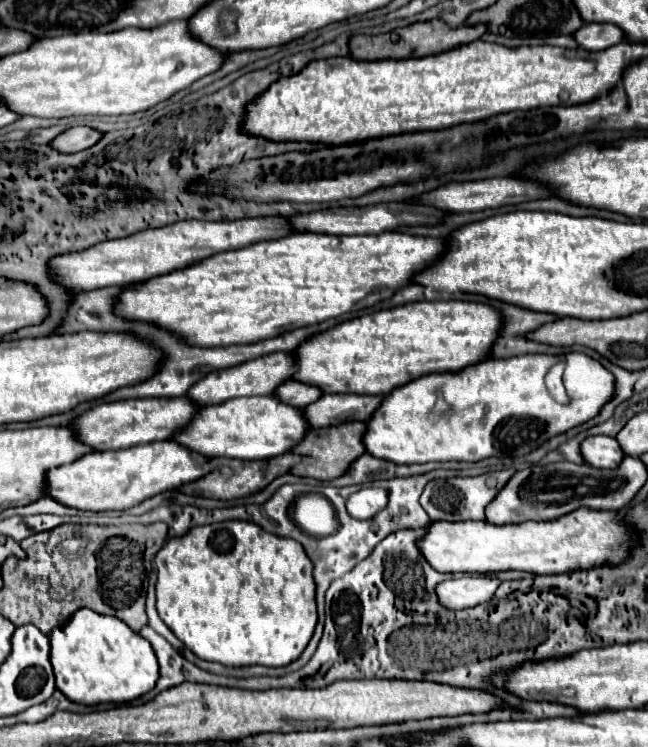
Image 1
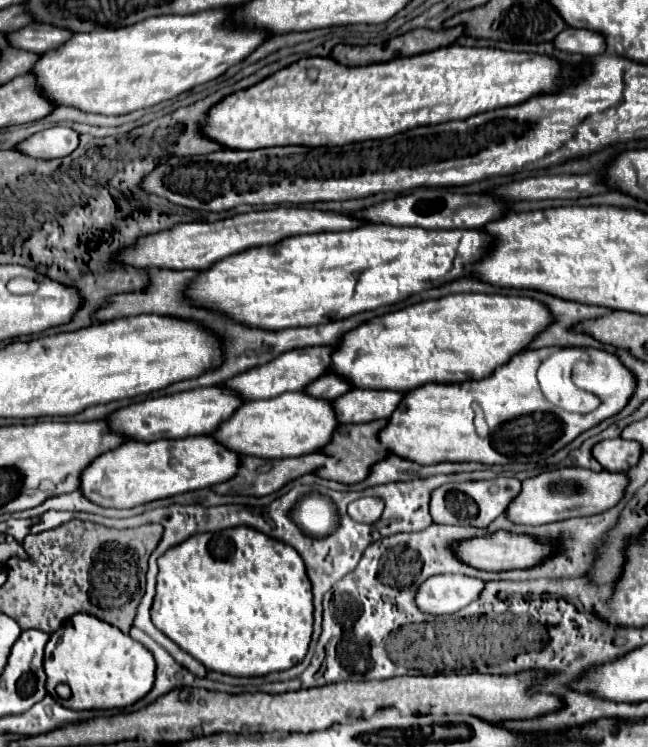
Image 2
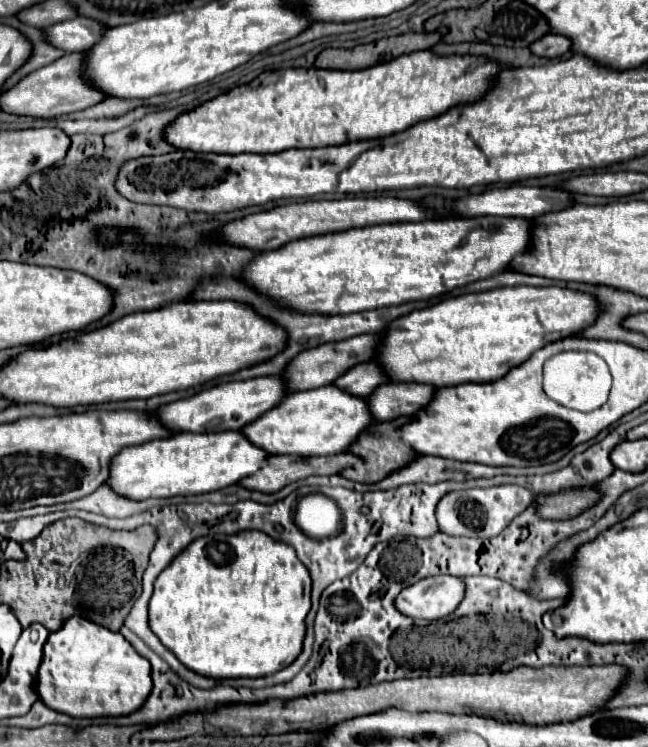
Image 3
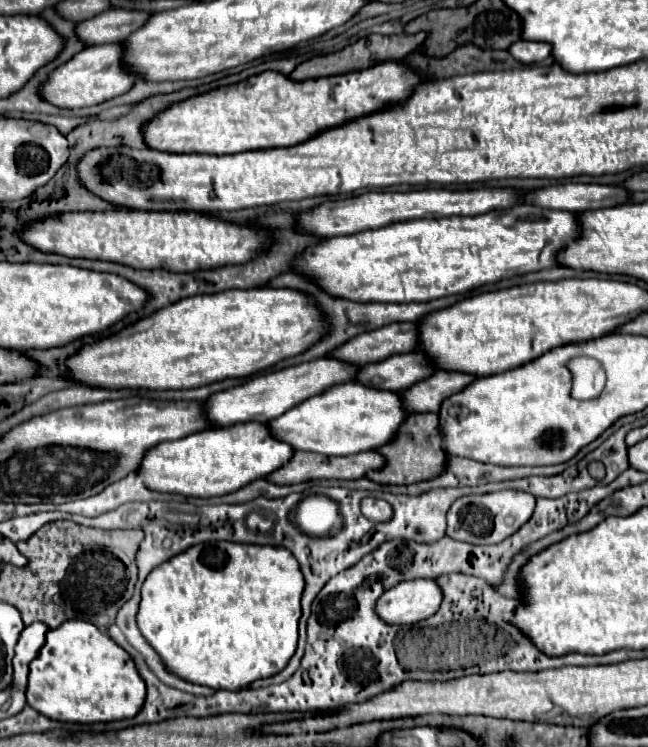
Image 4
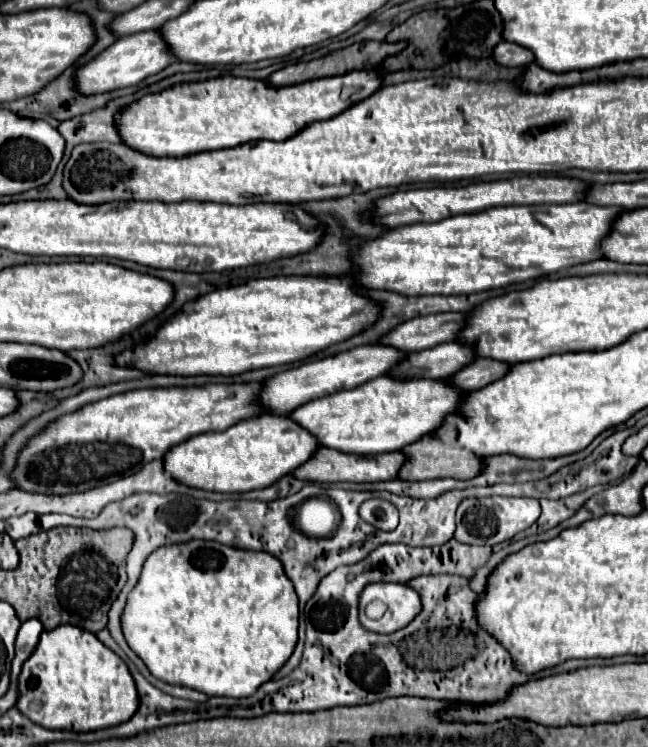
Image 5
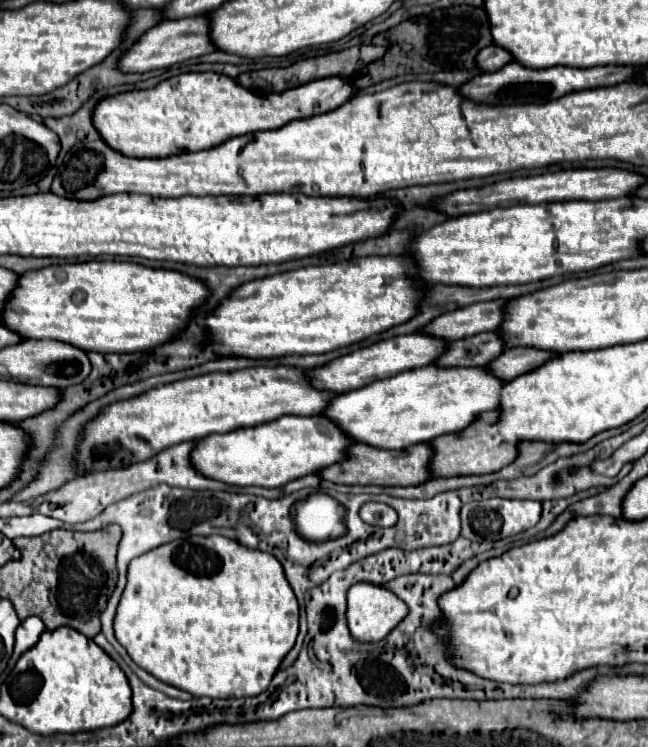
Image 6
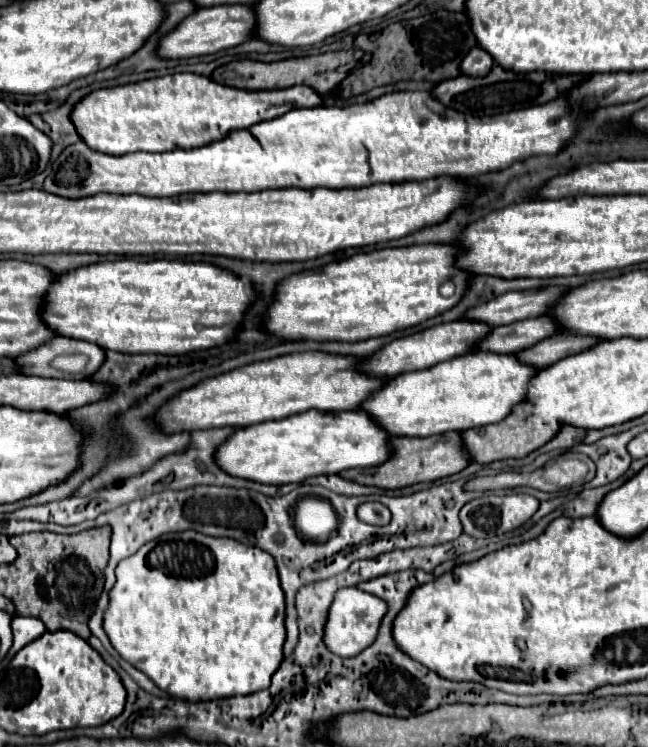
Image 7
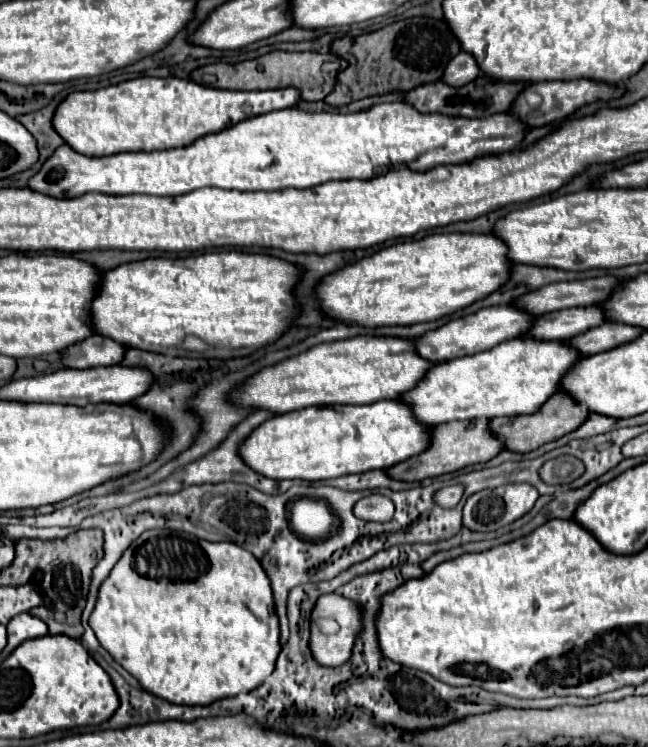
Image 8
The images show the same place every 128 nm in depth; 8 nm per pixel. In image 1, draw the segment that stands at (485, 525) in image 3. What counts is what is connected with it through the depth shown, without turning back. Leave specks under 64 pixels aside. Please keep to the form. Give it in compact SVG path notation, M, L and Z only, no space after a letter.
M506 468L498 472L488 472L480 476L468 476L468 478L438 478L430 480L420 496L422 508L428 512L430 520L448 520L448 522L458 522L458 520L484 520L484 508L486 504L498 494L498 490L512 478L516 470Z

